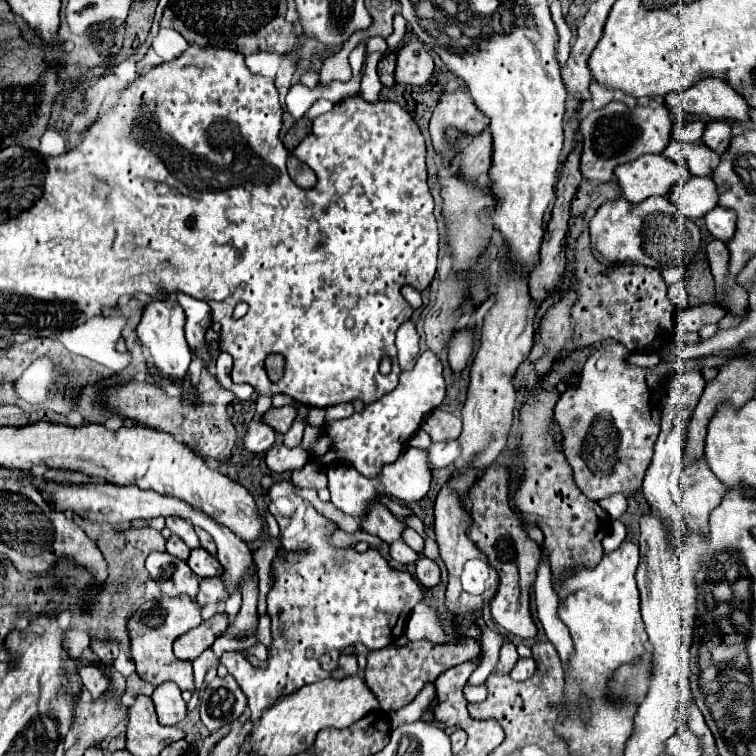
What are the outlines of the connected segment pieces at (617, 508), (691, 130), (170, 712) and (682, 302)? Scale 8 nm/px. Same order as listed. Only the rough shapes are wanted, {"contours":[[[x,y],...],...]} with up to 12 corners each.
{"contours":[[[620,493],[598,501],[612,519],[626,511],[626,499]],[[702,121],[674,129],[674,139],[692,143],[702,137]],[[174,683],[154,689],[160,725],[186,717],[186,703]],[[684,281],[668,287],[668,299],[680,311],[688,307]]]}

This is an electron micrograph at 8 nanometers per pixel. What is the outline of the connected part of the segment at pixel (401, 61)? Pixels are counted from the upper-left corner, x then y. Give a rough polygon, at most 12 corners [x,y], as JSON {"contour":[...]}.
{"contour":[[422,41],[404,45],[396,83],[424,85],[434,61]]}

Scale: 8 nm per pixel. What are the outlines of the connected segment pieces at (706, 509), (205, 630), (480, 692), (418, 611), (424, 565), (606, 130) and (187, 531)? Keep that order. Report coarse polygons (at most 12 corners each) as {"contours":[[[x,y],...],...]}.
{"contours":[[[706,459],[682,473],[682,515],[708,535],[708,515],[728,487]],[[216,613],[174,641],[174,655],[194,661],[229,627]],[[466,683],[464,697],[468,702],[481,702],[486,685]],[[426,601],[410,613],[410,641],[446,639],[438,613]],[[432,559],[416,561],[416,579],[424,587],[440,583],[440,569]],[[612,101],[580,123],[580,173],[608,183],[618,165],[662,153],[666,105]],[[166,519],[166,527],[178,535],[190,549],[200,541],[184,519]]]}

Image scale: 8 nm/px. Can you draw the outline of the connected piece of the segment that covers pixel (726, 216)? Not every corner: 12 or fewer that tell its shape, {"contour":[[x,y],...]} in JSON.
{"contour":[[718,205],[704,217],[720,241],[734,235],[736,213]]}

